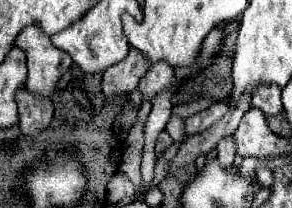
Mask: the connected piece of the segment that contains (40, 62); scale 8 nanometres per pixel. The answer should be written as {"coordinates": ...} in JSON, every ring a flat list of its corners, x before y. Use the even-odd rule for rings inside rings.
{"coordinates":[[34,24,26,26,18,34,16,46,22,48,28,56,26,88,34,94,52,96,58,78,72,66,72,58,66,52,52,46,50,36]]}

